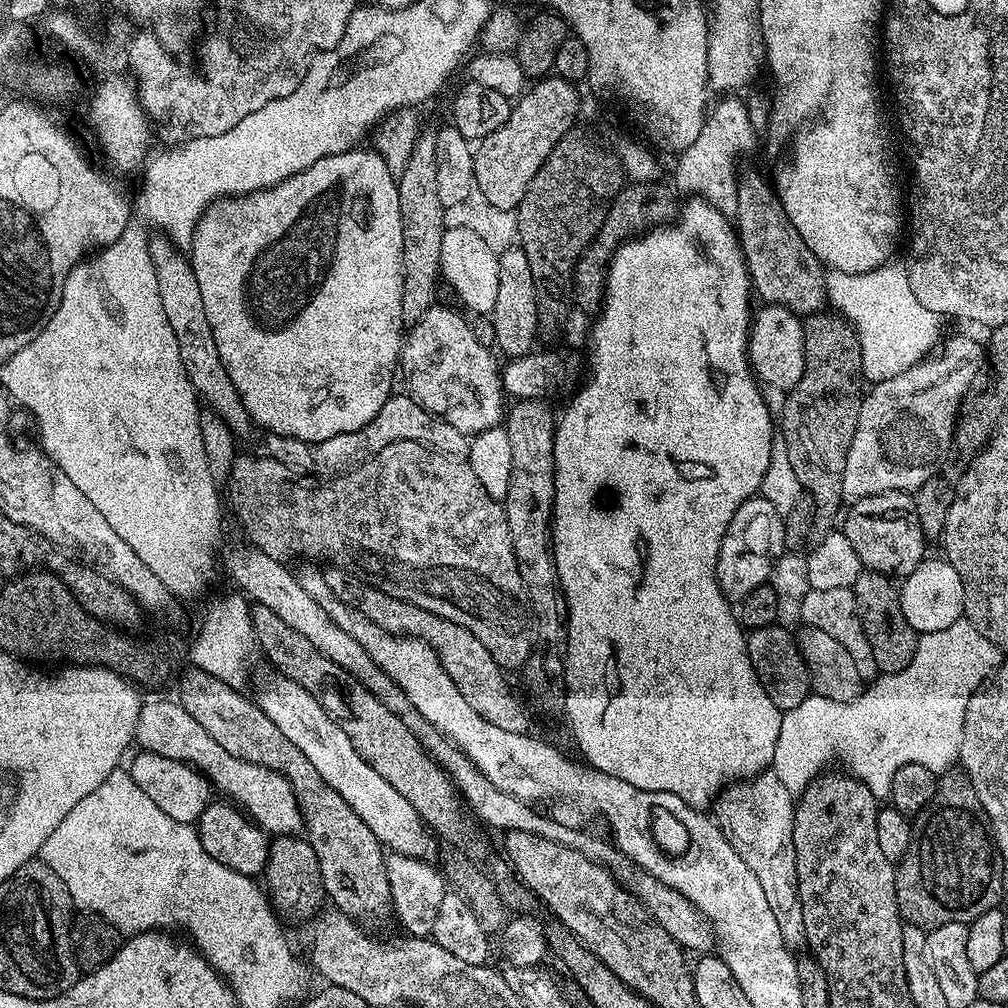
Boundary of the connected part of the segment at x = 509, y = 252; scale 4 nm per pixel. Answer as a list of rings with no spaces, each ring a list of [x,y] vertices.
[[[512,246],[498,255],[498,299],[494,302],[494,310],[490,313],[494,326],[495,347],[505,352],[505,357],[526,356],[533,351],[532,343],[538,337],[538,302],[534,290],[534,274],[530,274],[530,262],[519,246]]]

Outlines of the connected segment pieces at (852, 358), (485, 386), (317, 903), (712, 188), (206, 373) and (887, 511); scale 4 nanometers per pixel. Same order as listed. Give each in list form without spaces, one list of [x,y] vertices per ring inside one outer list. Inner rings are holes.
[[[821,310],[815,312],[812,316],[803,317],[803,322],[804,369],[802,370],[802,378],[798,378],[798,386],[794,386],[787,393],[785,398],[785,409],[778,418],[778,428],[786,442],[786,454],[790,454],[790,462],[794,466],[794,474],[798,474],[798,482],[800,483],[801,489],[816,502],[820,502],[820,500],[837,500],[840,502],[844,500],[844,495],[842,494],[842,478],[846,474],[846,454],[850,454],[852,439],[856,436],[860,402],[864,399],[865,394],[865,389],[863,387],[860,388],[860,384],[862,385],[862,377],[864,375],[864,371],[862,370],[862,350],[860,349],[860,343],[858,342],[858,334],[854,331],[852,325],[835,311]]]
[[[434,306],[422,314],[417,324],[407,329],[400,345],[398,372],[408,383],[407,391],[431,416],[454,426],[466,437],[476,436],[482,430],[497,427],[506,416],[506,393],[502,387],[502,372],[489,348],[474,338],[472,325],[456,313],[452,306]]]
[[[303,835],[276,836],[271,841],[267,876],[268,888],[272,891],[270,903],[285,921],[288,919],[307,922],[325,907],[326,897],[322,870],[318,866],[318,854],[314,854],[314,846]]]
[[[732,94],[716,103],[709,109],[703,122],[702,131],[697,141],[679,153],[674,172],[675,187],[690,196],[710,202],[724,216],[735,217],[737,212],[738,167],[736,154],[744,149],[755,148],[758,138],[747,106]]]
[[[149,239],[148,249],[158,278],[158,298],[162,298],[162,314],[166,314],[170,330],[174,330],[182,366],[197,397],[205,405],[208,403],[212,407],[209,408],[211,415],[220,418],[232,431],[233,436],[243,438],[248,431],[253,431],[254,425],[248,416],[246,406],[242,406],[238,390],[234,390],[234,382],[230,382],[230,374],[226,374],[226,366],[222,366],[222,358],[218,358],[218,346],[214,342],[214,333],[210,331],[210,321],[206,319],[206,306],[202,306],[198,278],[194,278],[189,257],[180,256],[181,249],[171,240],[159,239]]]
[[[883,492],[867,496],[851,505],[848,517],[843,517],[842,531],[850,538],[850,546],[858,553],[861,565],[885,576],[903,578],[925,559],[926,541],[920,519],[916,513],[915,499],[907,492]]]

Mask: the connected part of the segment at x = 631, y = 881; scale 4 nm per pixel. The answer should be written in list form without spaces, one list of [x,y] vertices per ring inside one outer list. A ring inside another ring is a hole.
[[[442,735],[434,736],[430,744],[428,743],[428,750],[436,762],[449,774],[463,801],[465,798],[482,821],[494,828],[502,829],[502,832],[534,833],[536,836],[565,844],[586,854],[586,858],[590,858],[596,864],[601,864],[608,869],[644,905],[646,911],[656,917],[659,924],[666,930],[666,934],[670,934],[670,938],[674,938],[680,943],[681,948],[689,953],[708,954],[717,947],[716,931],[712,928],[712,923],[685,896],[678,894],[678,890],[666,886],[666,882],[654,878],[654,874],[645,872],[629,856],[623,856],[609,837],[595,836],[586,828],[571,828],[570,825],[563,824],[560,820],[551,820],[548,816],[536,816],[531,809],[533,807],[527,801],[516,800],[504,791],[498,790],[474,767],[464,752],[456,745],[449,743]]]

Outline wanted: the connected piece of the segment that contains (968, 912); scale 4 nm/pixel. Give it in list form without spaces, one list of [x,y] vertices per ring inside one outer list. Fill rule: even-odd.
[[[946,774],[939,779],[934,798],[916,813],[910,846],[903,860],[895,865],[896,901],[901,917],[925,930],[956,920],[969,925],[986,910],[997,907],[1000,895],[1006,892],[1001,873],[990,870],[994,842],[986,842],[990,834],[982,834],[980,818],[976,814],[966,814],[964,818],[962,812],[956,812],[958,808],[970,812],[979,806],[976,792],[967,783],[956,784],[950,777]],[[956,814],[962,814],[962,820]],[[956,836],[974,836],[974,842],[954,842]]]

